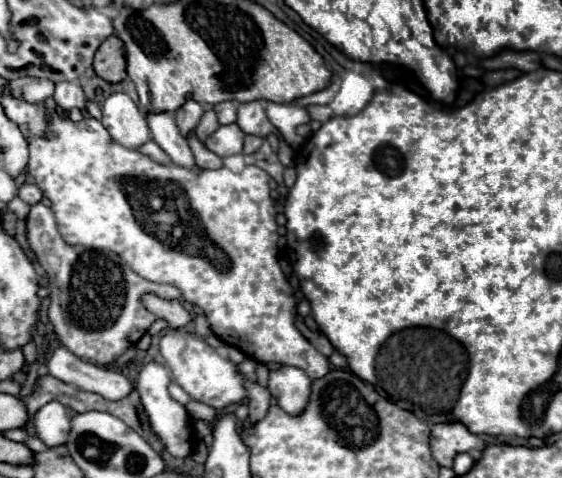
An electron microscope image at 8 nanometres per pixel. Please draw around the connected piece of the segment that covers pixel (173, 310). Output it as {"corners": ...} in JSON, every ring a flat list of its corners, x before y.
{"corners":[[145,293,141,297,141,303,145,305,145,309,155,313,157,319,165,319,171,329,181,329,191,321,189,311,177,299,169,301,169,299,163,299,155,293]]}

